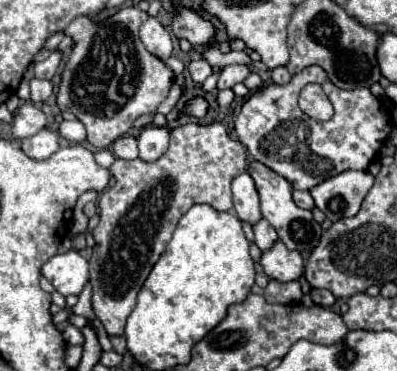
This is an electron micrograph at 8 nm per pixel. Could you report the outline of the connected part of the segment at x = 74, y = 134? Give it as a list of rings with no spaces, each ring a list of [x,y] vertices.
[[[64,120],[62,124],[60,124],[60,136],[62,138],[66,138],[66,140],[70,140],[70,142],[82,142],[84,138],[86,138],[86,128],[84,128],[84,124],[82,122],[78,122],[78,120],[72,120],[72,122],[68,122],[68,120]]]

